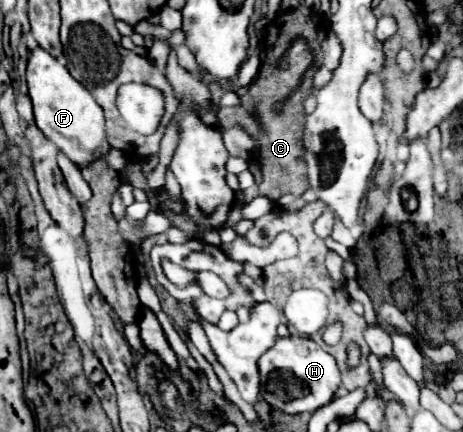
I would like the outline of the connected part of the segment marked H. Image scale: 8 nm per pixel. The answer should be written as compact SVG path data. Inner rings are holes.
M278 337L276 343L258 359L260 385L264 385L264 399L282 413L314 413L318 407L328 405L340 387L340 371L330 353L320 349L308 337Z

